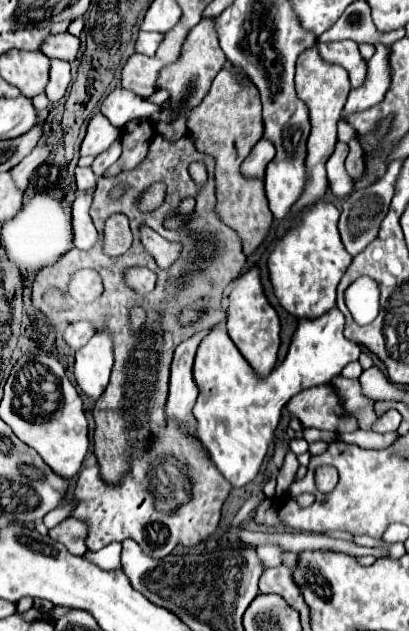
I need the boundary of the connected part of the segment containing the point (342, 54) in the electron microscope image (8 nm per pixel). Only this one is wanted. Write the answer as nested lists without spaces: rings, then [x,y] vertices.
[[[332,41],[332,43],[316,43],[318,53],[328,63],[338,63],[350,73],[352,89],[360,87],[366,77],[366,61],[358,51],[358,43],[354,41]]]

